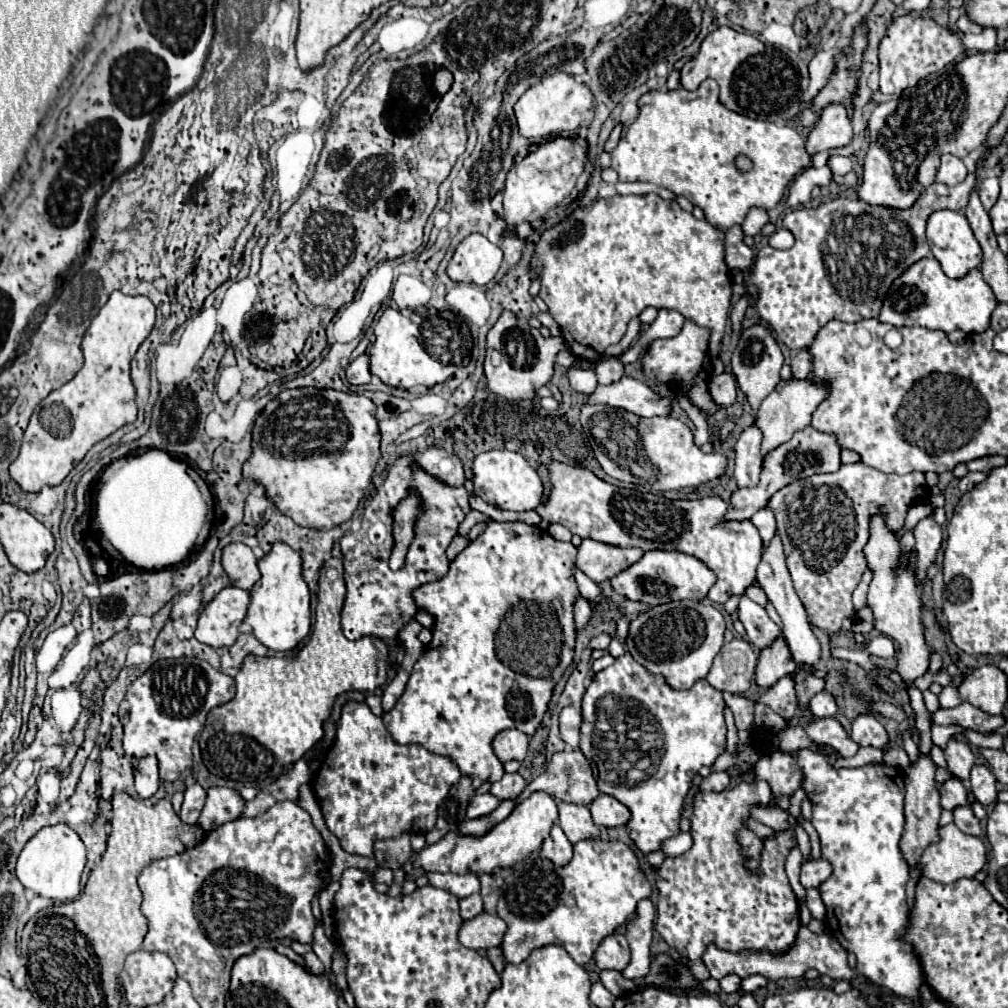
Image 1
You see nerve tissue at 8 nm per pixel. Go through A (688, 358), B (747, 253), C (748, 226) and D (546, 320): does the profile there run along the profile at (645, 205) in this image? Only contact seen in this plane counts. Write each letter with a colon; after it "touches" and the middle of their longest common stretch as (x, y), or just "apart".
A: touches (708, 330)
B: touches (723, 252)
C: apart
D: touches (555, 321)

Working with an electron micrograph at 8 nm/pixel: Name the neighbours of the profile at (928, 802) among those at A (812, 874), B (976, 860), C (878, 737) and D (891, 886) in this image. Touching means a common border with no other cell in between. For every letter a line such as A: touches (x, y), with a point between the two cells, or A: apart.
A: apart
B: touches (929, 844)
C: apart
D: touches (904, 823)

